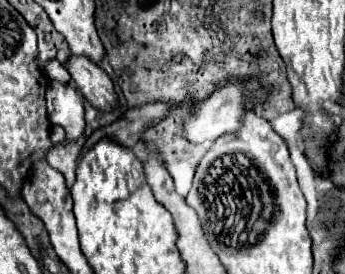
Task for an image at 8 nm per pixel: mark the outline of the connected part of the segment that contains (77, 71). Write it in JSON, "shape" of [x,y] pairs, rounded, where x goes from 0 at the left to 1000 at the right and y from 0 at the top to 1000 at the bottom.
{"shape":[[[206,208],[194,259],[223,325],[275,398],[299,412],[345,398],[345,347],[328,325],[328,296],[287,237],[264,230],[252,208]]]}

